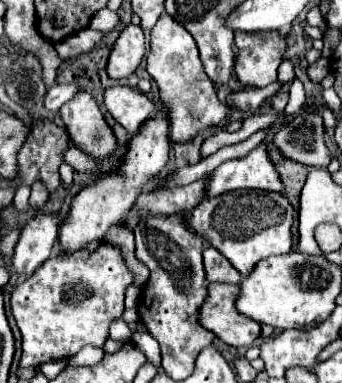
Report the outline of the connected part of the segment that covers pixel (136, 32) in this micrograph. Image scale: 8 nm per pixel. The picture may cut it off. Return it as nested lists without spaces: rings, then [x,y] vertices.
[[[128,24],[112,46],[106,72],[112,80],[122,80],[134,74],[144,56],[144,32],[136,24]]]

